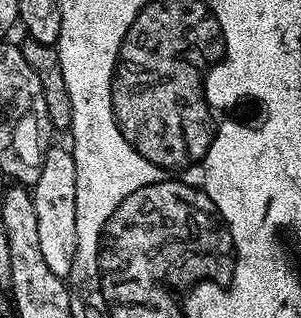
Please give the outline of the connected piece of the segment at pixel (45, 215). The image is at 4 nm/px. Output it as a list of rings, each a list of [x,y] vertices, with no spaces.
[[[52,147],[47,150],[41,167],[41,179],[33,186],[31,198],[37,211],[37,236],[41,242],[41,252],[45,264],[53,270],[53,275],[67,279],[73,271],[73,259],[77,251],[77,171],[75,161],[66,148]]]

